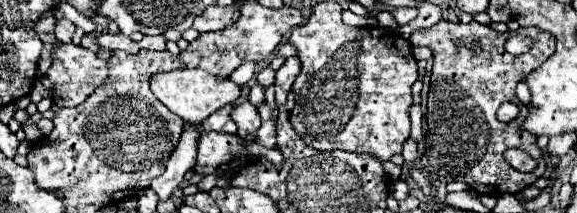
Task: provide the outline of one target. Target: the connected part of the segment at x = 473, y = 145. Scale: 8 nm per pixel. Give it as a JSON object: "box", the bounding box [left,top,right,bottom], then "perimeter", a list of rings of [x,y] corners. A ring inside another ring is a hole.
{"box":[418,20,556,196],"perimeter":[[[440,20],[432,28],[418,32],[418,44],[424,44],[434,52],[426,112],[426,154],[422,156],[422,166],[434,180],[444,184],[458,180],[470,184],[470,188],[478,194],[500,196],[516,194],[544,174],[546,162],[542,150],[536,146],[536,138],[526,136],[526,132],[518,132],[518,124],[522,124],[526,118],[526,110],[516,96],[516,84],[554,54],[556,40],[538,28],[520,28],[516,34],[532,38],[532,48],[526,54],[508,54],[504,44],[510,38],[510,32],[500,34],[494,28],[478,22],[462,24]],[[474,40],[482,44],[482,52],[478,56],[470,54],[470,44]],[[502,102],[516,104],[520,108],[518,118],[512,122],[500,122],[496,118],[496,110]],[[510,148],[530,152],[538,166],[532,172],[512,168],[504,158],[504,152]]]}

